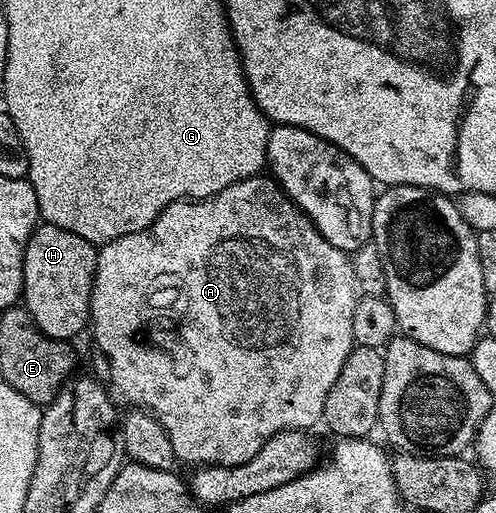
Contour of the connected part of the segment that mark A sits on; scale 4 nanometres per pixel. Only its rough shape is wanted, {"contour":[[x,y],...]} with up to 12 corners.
{"contour":[[277,180],[101,245],[89,327],[175,461],[310,430],[350,256]]}

